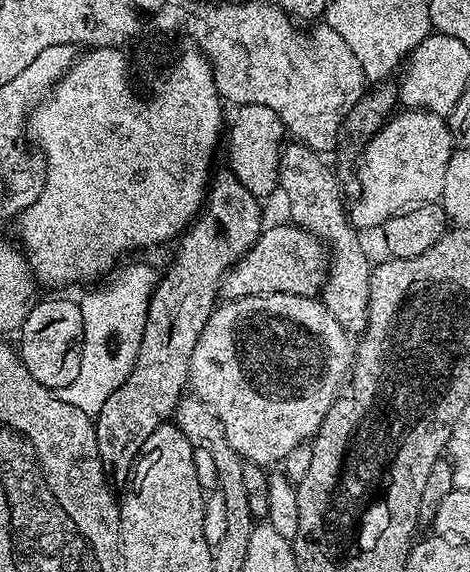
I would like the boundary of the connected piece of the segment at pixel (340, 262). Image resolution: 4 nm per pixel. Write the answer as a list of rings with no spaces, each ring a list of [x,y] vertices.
[[[289,141],[280,155],[279,187],[289,193],[291,221],[330,247],[328,277],[324,280],[324,289],[318,295],[319,301],[324,303],[330,316],[334,316],[334,320],[338,320],[338,324],[342,324],[349,335],[359,336],[368,326],[372,266],[360,247],[361,235],[350,221],[346,202],[344,206],[340,182],[335,172],[320,158],[323,157],[303,142]]]

